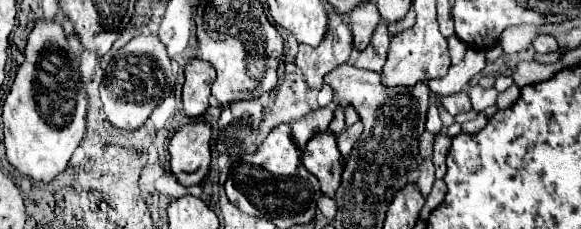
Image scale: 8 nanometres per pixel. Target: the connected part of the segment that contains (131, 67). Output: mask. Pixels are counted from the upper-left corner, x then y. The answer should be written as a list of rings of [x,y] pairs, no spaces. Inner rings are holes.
[[[141,34],[129,40],[123,48],[113,54],[105,76],[101,80],[101,100],[105,106],[107,120],[121,130],[137,130],[155,110],[155,106],[171,94],[175,78],[171,74],[171,60],[165,46],[153,34]]]

